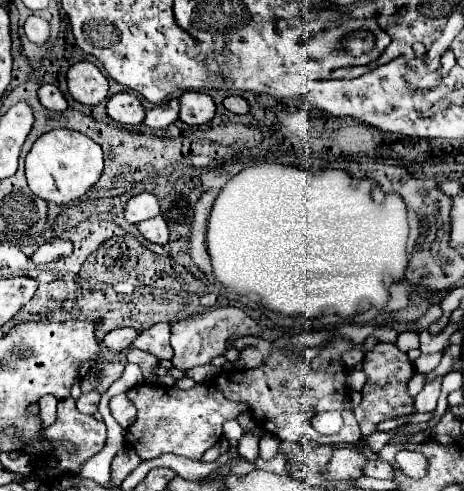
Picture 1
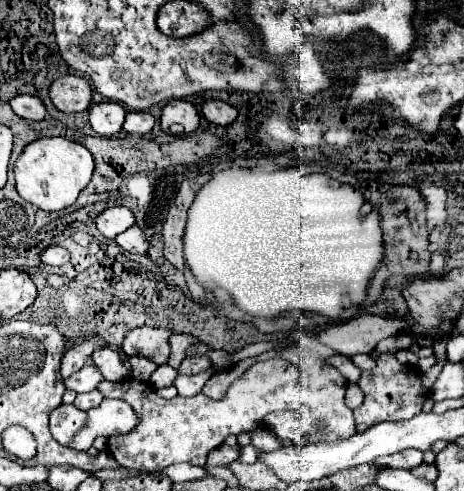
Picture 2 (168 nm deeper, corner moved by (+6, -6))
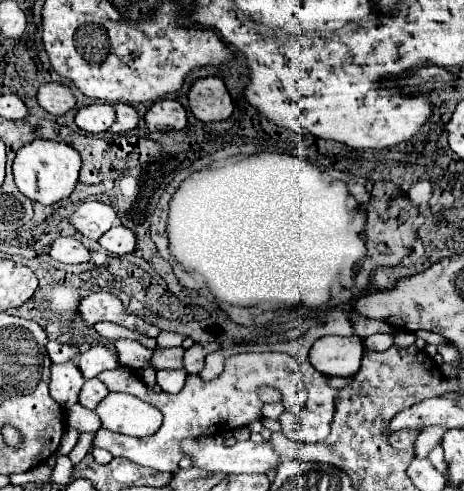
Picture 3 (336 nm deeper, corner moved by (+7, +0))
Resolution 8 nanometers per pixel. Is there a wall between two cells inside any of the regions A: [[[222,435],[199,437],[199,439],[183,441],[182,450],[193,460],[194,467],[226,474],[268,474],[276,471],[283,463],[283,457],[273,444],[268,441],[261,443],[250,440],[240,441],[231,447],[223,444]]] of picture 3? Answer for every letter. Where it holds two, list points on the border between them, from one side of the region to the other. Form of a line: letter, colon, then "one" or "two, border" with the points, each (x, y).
A: one

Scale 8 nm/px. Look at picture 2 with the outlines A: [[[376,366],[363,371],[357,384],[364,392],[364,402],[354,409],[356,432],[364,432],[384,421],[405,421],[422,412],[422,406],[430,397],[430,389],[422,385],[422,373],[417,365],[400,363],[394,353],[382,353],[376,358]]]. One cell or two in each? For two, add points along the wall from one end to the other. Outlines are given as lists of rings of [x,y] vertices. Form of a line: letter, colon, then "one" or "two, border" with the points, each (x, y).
A: one

